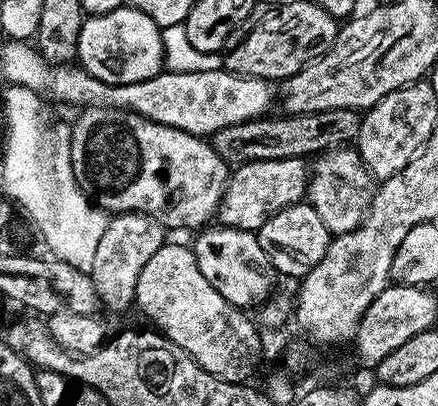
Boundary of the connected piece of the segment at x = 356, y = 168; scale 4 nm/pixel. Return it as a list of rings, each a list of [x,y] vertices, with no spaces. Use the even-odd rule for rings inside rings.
[[[356,148],[327,149],[312,162],[307,203],[315,207],[329,234],[350,233],[360,227],[365,212],[369,210],[374,188],[375,178],[367,171]]]

